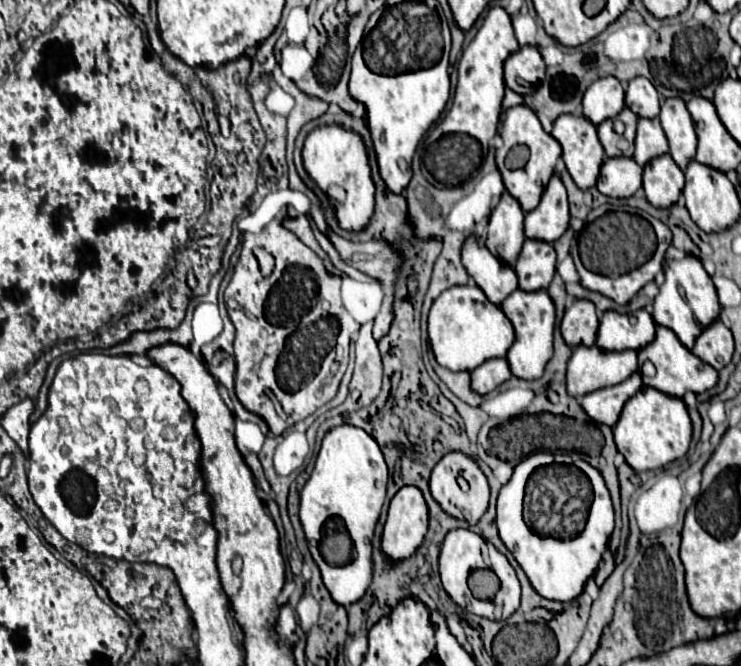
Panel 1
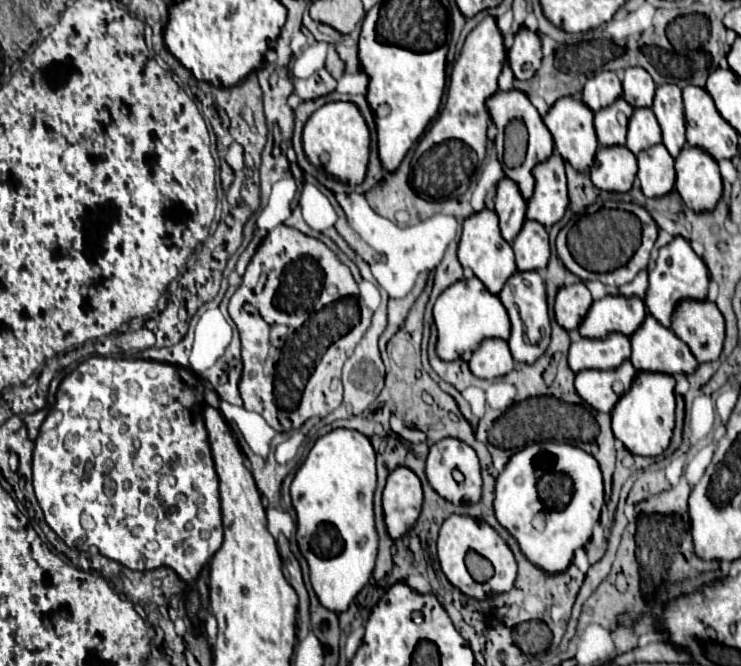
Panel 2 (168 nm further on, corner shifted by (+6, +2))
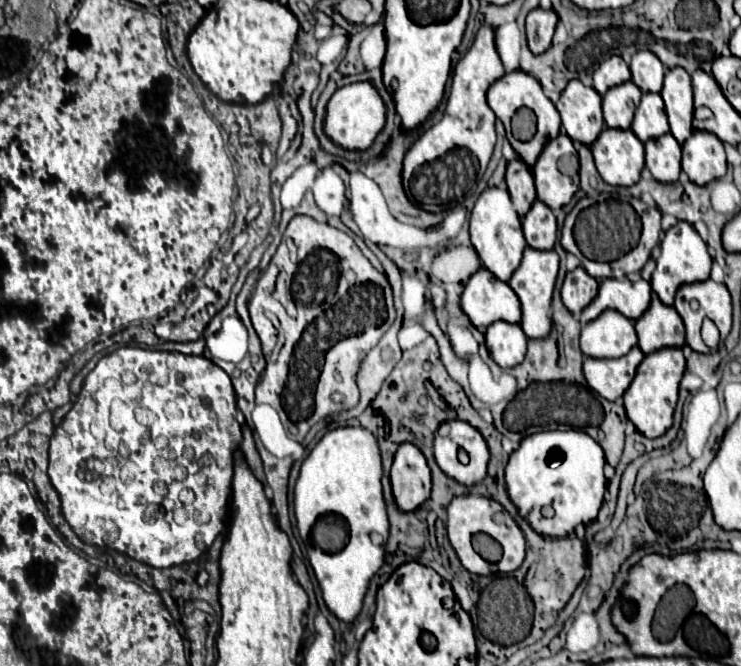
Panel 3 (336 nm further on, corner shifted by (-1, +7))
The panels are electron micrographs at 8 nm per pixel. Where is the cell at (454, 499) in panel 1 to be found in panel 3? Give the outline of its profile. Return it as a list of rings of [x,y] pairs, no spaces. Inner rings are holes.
[[[463,420],[443,422],[435,432],[435,460],[439,468],[455,478],[457,482],[471,486],[485,478],[487,462],[489,462],[489,448],[485,438],[477,428]],[[457,448],[465,448],[471,462],[469,466],[457,460]]]

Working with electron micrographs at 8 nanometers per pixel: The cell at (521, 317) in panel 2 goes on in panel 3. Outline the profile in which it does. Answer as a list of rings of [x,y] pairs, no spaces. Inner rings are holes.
[[[527,246],[523,252],[521,266],[513,272],[509,280],[509,286],[515,290],[515,294],[521,300],[521,308],[523,308],[521,328],[529,338],[543,338],[551,330],[549,308],[551,308],[551,294],[553,294],[557,270],[559,270],[559,256],[555,250],[535,250]]]

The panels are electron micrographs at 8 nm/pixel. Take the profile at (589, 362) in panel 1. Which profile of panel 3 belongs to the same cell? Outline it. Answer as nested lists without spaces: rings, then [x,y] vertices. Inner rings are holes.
[[[605,310],[581,332],[581,350],[591,358],[619,358],[635,344],[633,322],[617,310]]]

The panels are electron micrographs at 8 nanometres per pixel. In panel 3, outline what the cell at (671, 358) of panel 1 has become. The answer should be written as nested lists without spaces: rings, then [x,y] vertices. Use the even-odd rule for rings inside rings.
[[[657,296],[651,298],[651,306],[635,320],[635,332],[643,354],[651,354],[665,346],[685,346],[681,316]]]

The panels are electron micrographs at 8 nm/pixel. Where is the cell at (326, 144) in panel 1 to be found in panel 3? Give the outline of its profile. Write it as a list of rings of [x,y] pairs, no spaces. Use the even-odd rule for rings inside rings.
[[[353,82],[349,86],[339,88],[329,104],[327,104],[327,116],[325,116],[325,132],[329,138],[347,148],[347,150],[367,150],[375,136],[381,132],[385,124],[385,102],[381,100],[377,88],[371,82]]]

